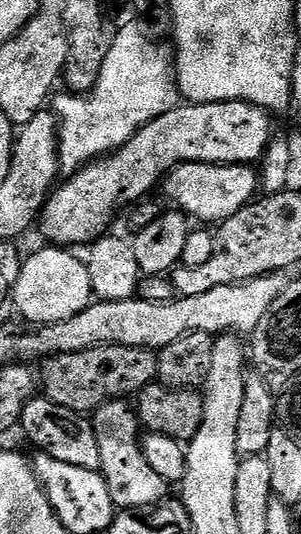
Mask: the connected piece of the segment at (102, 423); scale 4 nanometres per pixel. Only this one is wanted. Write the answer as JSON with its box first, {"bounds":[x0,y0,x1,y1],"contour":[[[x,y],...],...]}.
{"bounds":[92,401,168,510],"contour":[[[129,401],[105,402],[94,411],[92,421],[96,432],[96,444],[100,452],[101,473],[106,477],[108,492],[112,492],[115,507],[124,510],[138,510],[142,506],[155,506],[167,497],[168,484],[148,464],[142,451],[143,435],[138,434],[140,423],[137,413]]]}

